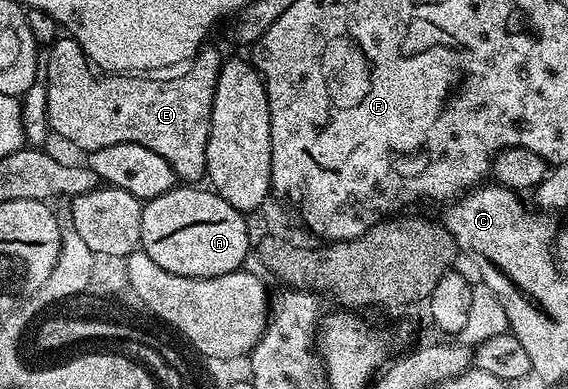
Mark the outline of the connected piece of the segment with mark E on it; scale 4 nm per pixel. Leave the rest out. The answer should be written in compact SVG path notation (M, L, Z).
M68 35L59 36L49 46L44 57L44 81L46 77L46 117L50 125L70 145L93 151L100 147L112 147L112 143L140 143L161 155L172 167L182 183L198 183L206 177L206 152L208 131L212 119L212 99L216 91L216 79L220 75L223 54L211 47L198 50L197 57L189 62L190 69L181 70L182 77L170 77L167 81L149 81L146 75L99 75L84 55L80 43Z

